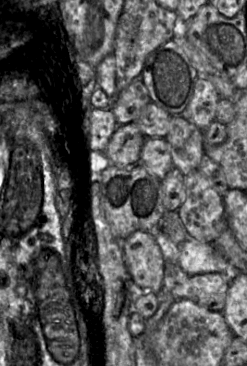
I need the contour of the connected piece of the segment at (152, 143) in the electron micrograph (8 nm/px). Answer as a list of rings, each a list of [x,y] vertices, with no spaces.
[[[146,138],[140,153],[139,164],[154,174],[159,180],[174,167],[169,145],[164,138]]]

